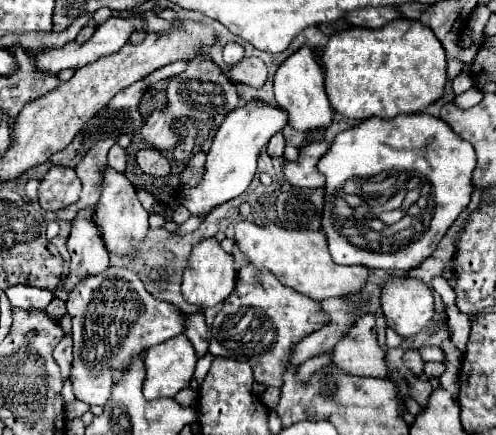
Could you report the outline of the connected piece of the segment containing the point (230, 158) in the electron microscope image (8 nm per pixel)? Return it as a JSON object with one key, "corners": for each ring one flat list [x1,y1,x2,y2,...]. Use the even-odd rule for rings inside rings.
{"corners":[[249,102,243,108,237,108,227,114,225,122,219,126,211,150,207,152,205,174,195,188,181,192,181,204,189,210,191,216,207,216,213,208,237,198,247,190,255,172,259,150,269,142,269,138,287,124,287,112,259,102]]}

